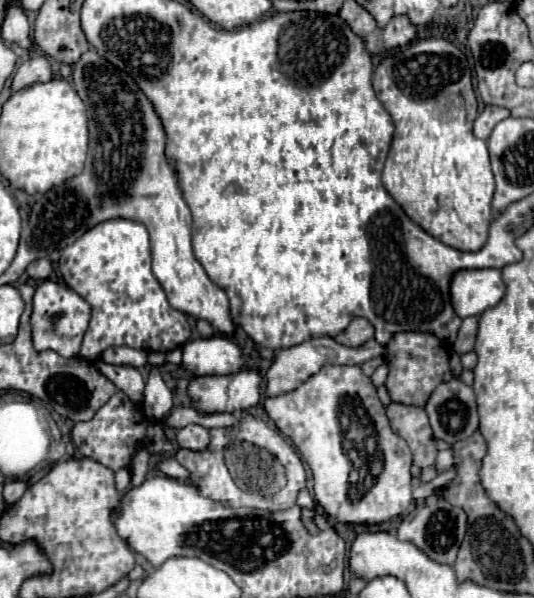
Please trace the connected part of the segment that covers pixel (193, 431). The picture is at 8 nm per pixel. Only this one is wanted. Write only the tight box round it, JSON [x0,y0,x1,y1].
[177,424,209,452]

